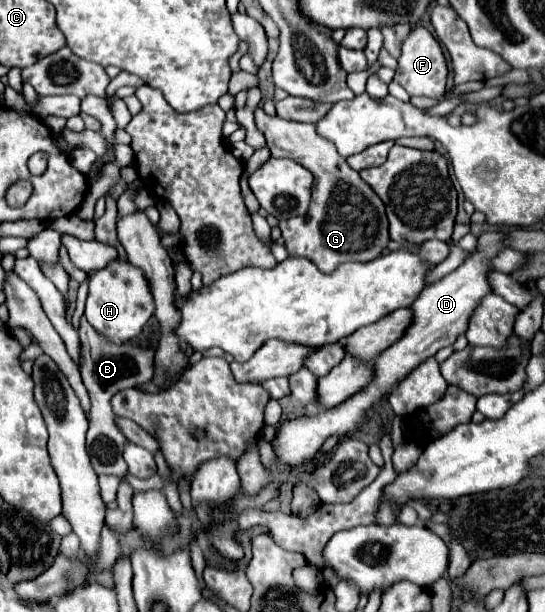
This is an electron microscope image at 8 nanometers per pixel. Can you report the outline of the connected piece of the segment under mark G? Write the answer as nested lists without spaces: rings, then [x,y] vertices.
[[[261,107],[254,110],[255,125],[263,131],[271,157],[291,157],[309,169],[315,177],[313,195],[307,215],[293,217],[279,223],[285,247],[291,257],[307,257],[319,271],[331,273],[347,261],[373,261],[389,243],[389,221],[383,201],[373,189],[361,181],[359,173],[349,169],[347,161],[337,153],[331,141],[315,133],[313,125],[269,117]]]

